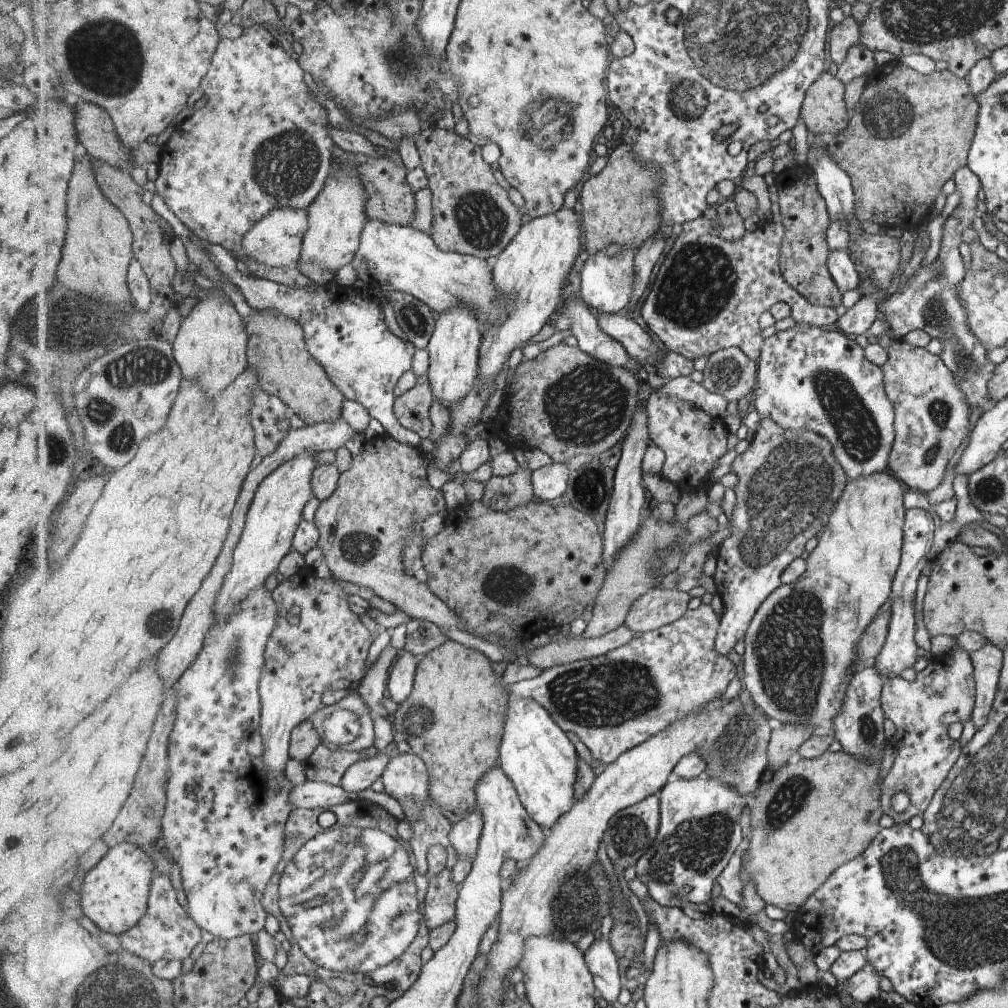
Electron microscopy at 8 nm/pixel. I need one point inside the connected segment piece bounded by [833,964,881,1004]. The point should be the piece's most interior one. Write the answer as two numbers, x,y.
863,987

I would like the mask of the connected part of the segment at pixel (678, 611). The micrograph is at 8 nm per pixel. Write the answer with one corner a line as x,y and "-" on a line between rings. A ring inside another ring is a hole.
653,589
631,604
625,626
646,633
679,620
688,611
691,596
685,590

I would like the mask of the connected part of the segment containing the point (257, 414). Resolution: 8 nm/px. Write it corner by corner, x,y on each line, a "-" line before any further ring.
261,387
253,396
252,426
256,434
256,450
264,458
273,454
291,430
288,406

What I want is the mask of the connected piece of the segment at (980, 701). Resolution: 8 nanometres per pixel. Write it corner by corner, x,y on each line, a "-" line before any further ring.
986,643
977,650
968,652
973,667
976,696
970,720
975,730
987,722
987,713
997,689
999,672
1002,667
1002,650
993,644

